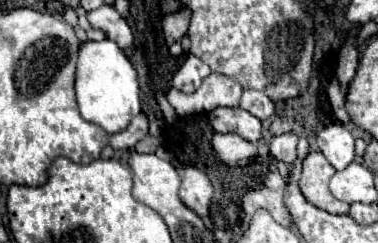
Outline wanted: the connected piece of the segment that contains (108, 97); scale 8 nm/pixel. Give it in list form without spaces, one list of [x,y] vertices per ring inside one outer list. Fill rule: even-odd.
[[[90,40],[80,46],[76,68],[76,98],[82,118],[98,124],[108,134],[122,132],[126,124],[130,124],[130,120],[140,112],[140,88],[136,70],[112,40]]]

